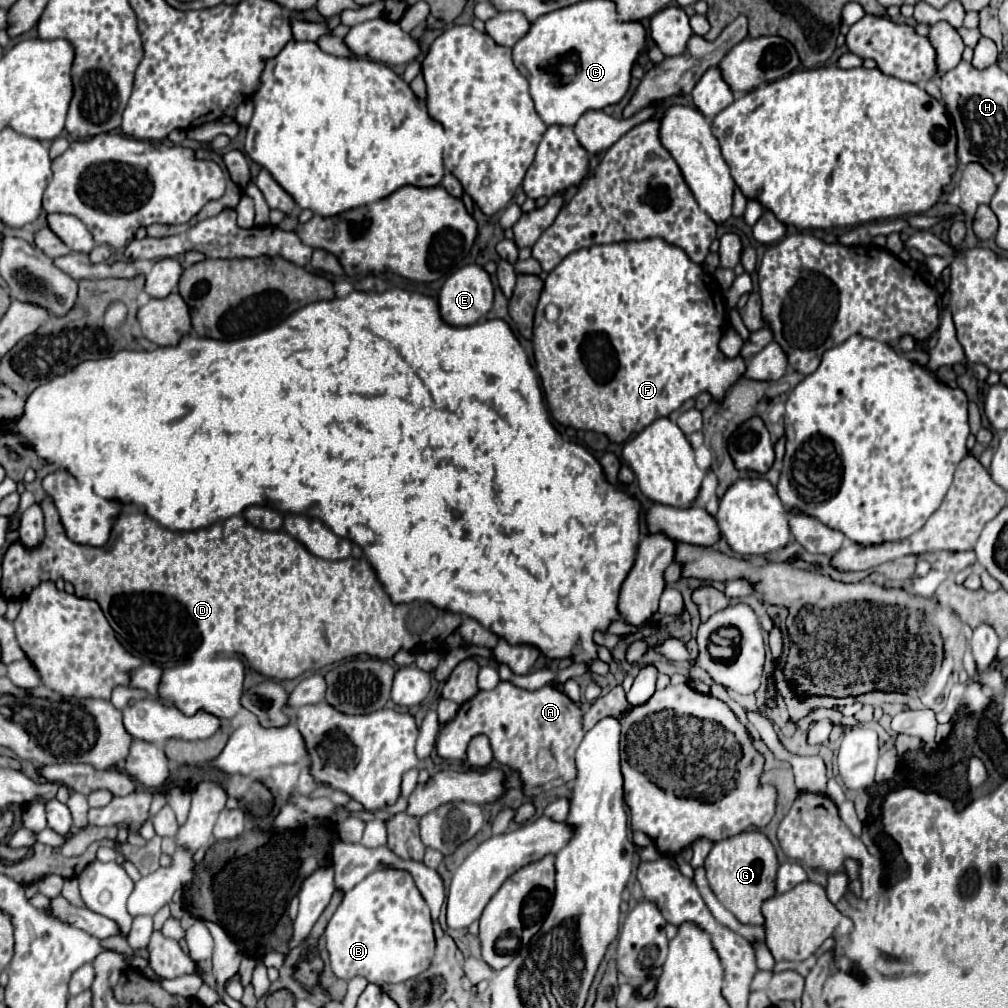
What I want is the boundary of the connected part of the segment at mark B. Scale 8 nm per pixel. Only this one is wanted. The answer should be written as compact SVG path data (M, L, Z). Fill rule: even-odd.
M377 867L369 877L343 895L327 929L331 969L339 979L357 975L371 983L395 985L423 973L433 959L435 935L429 907L407 871Z

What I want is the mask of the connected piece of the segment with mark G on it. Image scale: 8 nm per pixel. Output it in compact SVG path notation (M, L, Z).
M759 831L727 837L715 843L709 855L705 857L707 881L713 893L743 925L763 925L765 923L761 915L761 903L775 895L777 869L779 869L779 863L777 863L775 849L771 841Z

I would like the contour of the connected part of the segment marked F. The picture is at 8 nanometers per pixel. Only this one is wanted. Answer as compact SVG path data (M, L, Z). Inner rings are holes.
M645 239L645 241L627 241L627 243L609 243L609 245L593 245L587 249L579 249L569 253L545 279L545 287L535 311L535 329L533 329L533 347L535 347L535 365L541 377L541 385L545 391L545 399L549 405L549 411L553 419L565 427L583 429L583 431L595 431L609 437L613 443L625 443L633 435L637 435L641 429L645 429L649 423L653 423L659 417L667 417L671 411L679 409L687 399L697 397L701 391L709 391L715 401L721 401L729 385L733 385L739 377L745 373L745 359L735 357L727 359L719 351L719 339L727 327L725 321L725 299L721 287L717 287L717 281L709 277L709 273L689 261L683 249L669 245L661 239ZM549 303L555 303L559 307L559 319L555 323L547 323L543 311Z

